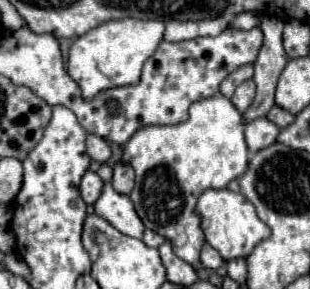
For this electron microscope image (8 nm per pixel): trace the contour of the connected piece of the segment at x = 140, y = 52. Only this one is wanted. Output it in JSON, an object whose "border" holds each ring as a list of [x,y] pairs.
{"border":[[[109,20],[93,28],[91,32],[79,36],[69,50],[67,72],[79,84],[83,100],[93,100],[99,92],[137,84],[141,78],[141,68],[147,58],[153,56],[155,48],[163,40],[165,24],[159,20]]]}

